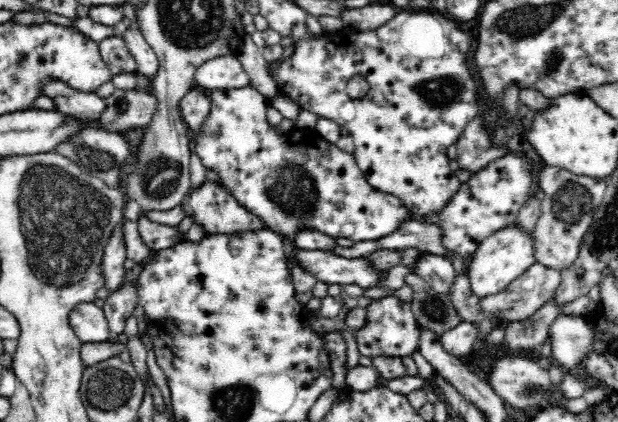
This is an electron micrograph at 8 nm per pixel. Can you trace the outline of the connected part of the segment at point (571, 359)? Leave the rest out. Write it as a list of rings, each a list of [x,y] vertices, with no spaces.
[[[562,313],[550,325],[547,338],[553,362],[566,370],[578,367],[582,357],[592,351],[595,332],[588,328],[583,315]]]

